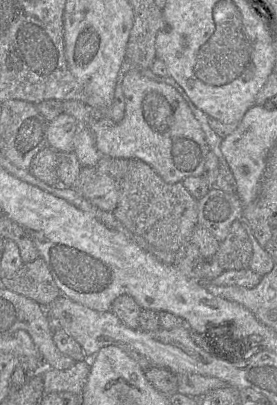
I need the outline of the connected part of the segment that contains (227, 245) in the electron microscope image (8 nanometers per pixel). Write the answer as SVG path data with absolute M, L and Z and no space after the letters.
M240 219L235 220L227 237L220 243L216 259L224 271L249 268L252 258L252 243Z

